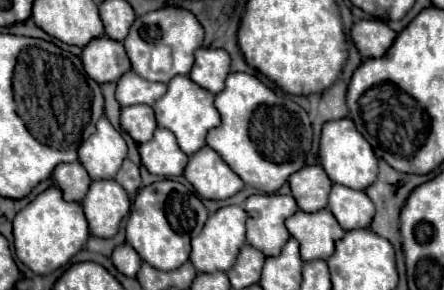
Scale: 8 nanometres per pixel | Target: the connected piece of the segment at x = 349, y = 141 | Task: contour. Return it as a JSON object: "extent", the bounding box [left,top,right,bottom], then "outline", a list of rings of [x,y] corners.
{"extent":[319,117,377,189],"outline":[[[343,117],[337,121],[327,121],[321,133],[321,147],[319,159],[325,173],[331,177],[333,183],[347,185],[351,189],[367,189],[377,179],[377,157],[367,143],[367,139],[355,129],[353,121]]]}

